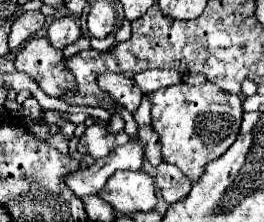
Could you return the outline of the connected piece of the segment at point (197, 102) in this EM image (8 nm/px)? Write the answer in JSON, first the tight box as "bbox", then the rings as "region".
{"bbox":[148,82,242,182],"region":[[[212,82],[200,86],[174,84],[148,94],[152,102],[152,128],[160,136],[162,158],[168,164],[178,166],[192,182],[196,182],[208,162],[216,160],[226,152],[226,148],[238,138],[242,122],[242,102],[220,90]]]}

